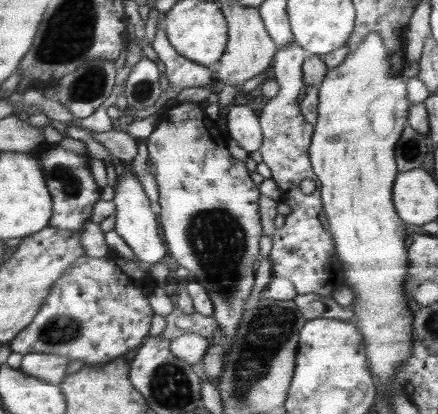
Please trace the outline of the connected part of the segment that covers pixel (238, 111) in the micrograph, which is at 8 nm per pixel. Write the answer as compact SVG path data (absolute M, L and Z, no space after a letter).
M233 105L226 119L229 136L237 141L241 149L250 154L262 147L260 121L247 105Z

